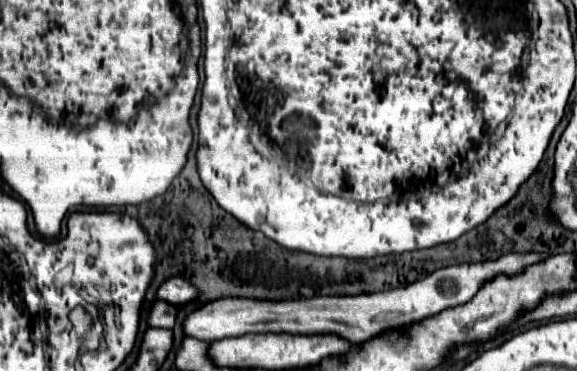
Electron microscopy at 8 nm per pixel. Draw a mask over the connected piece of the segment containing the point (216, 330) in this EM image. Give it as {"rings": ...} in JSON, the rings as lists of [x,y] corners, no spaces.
{"rings":[[[506,253],[494,261],[460,263],[442,267],[428,277],[414,281],[406,287],[356,295],[356,297],[312,297],[312,299],[288,299],[288,301],[260,301],[242,297],[224,297],[206,303],[202,309],[194,311],[184,321],[184,333],[188,337],[198,337],[206,341],[218,341],[226,337],[246,335],[246,333],[338,333],[352,343],[362,343],[374,333],[382,333],[388,327],[398,327],[410,321],[422,321],[442,309],[458,307],[468,303],[480,287],[484,287],[492,277],[520,275],[522,269],[544,263],[548,255],[544,253]]]}

